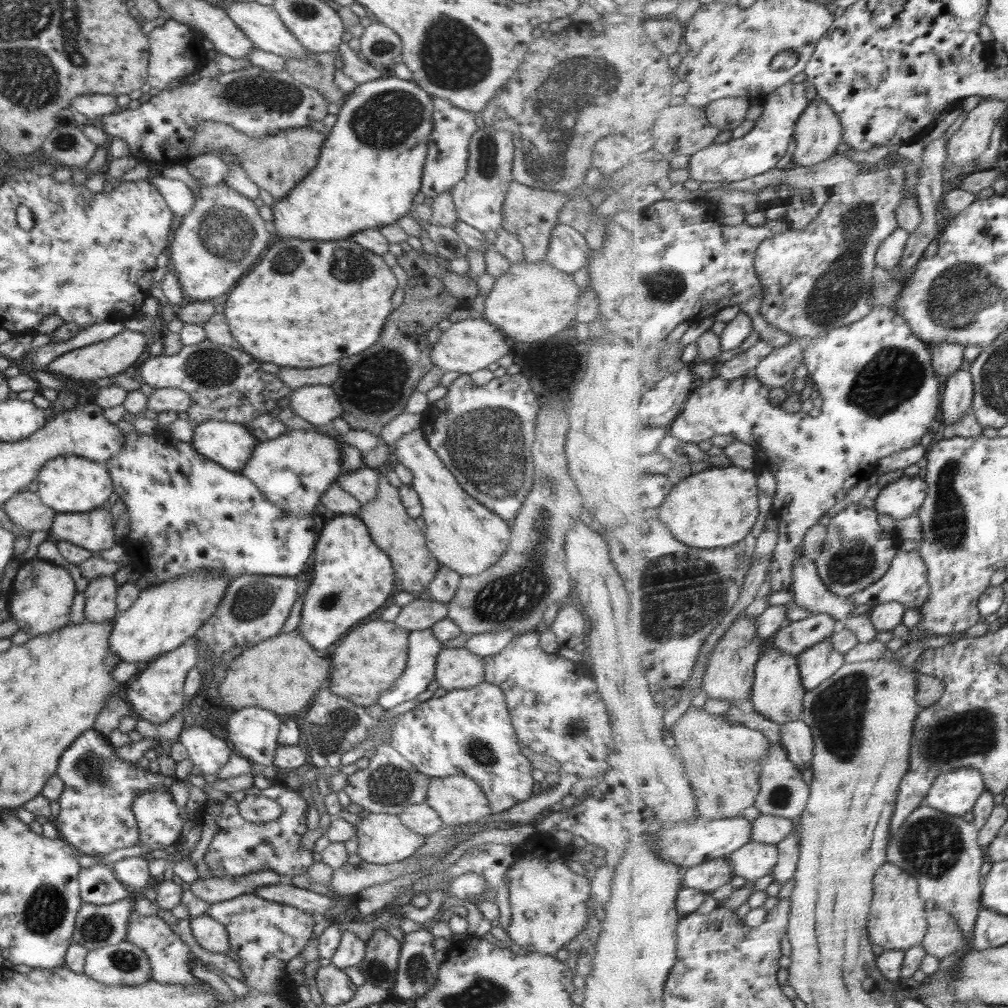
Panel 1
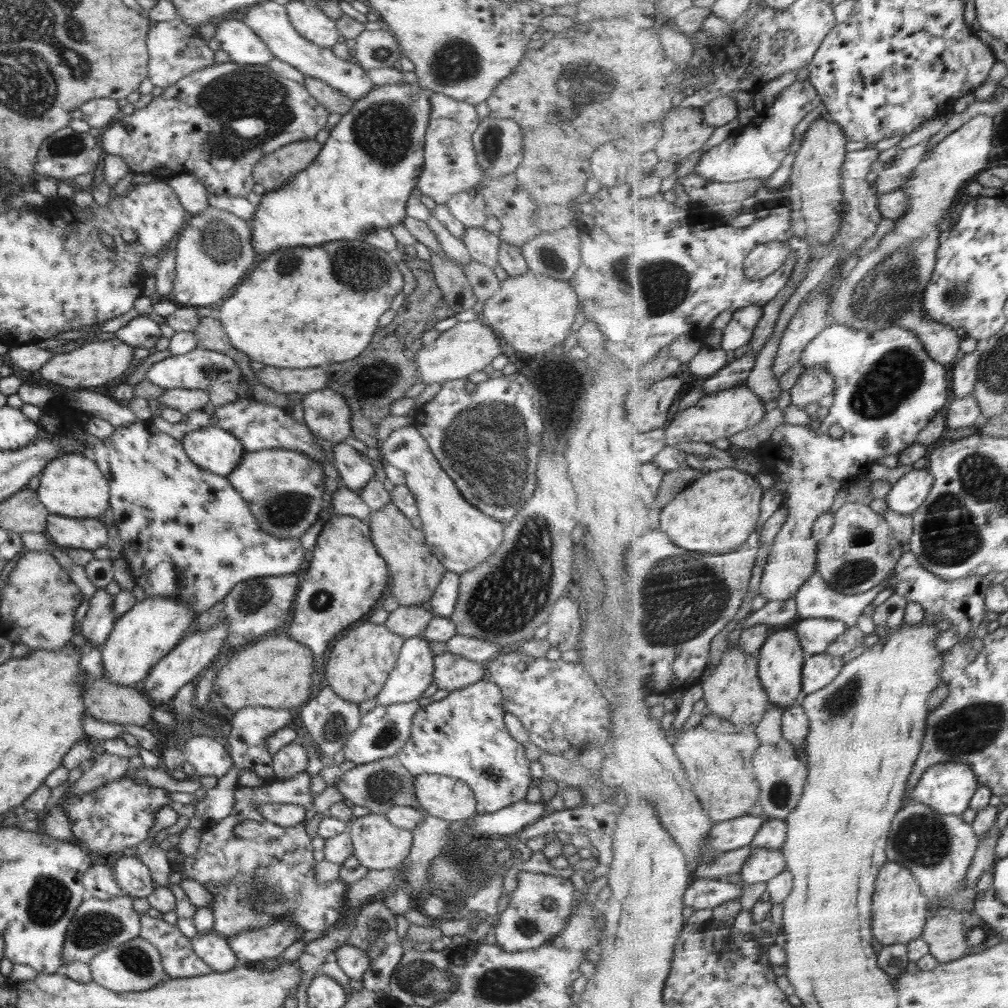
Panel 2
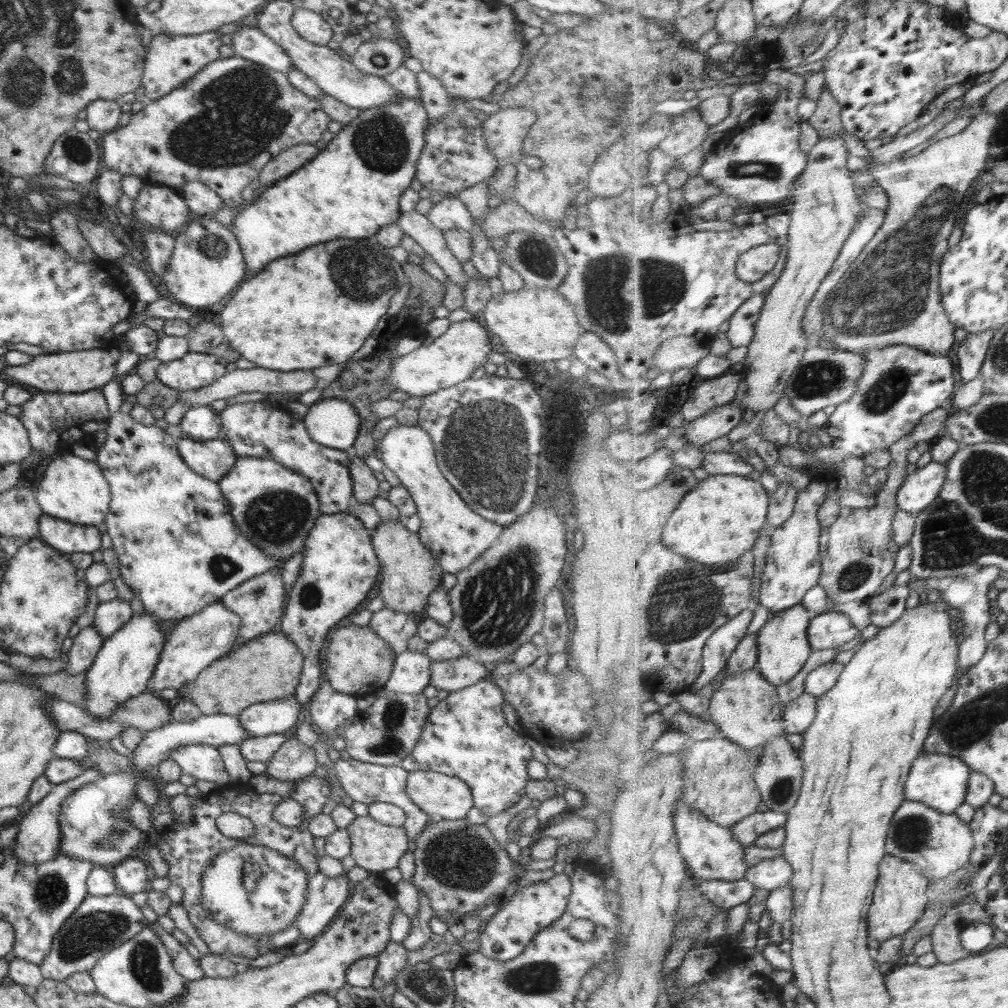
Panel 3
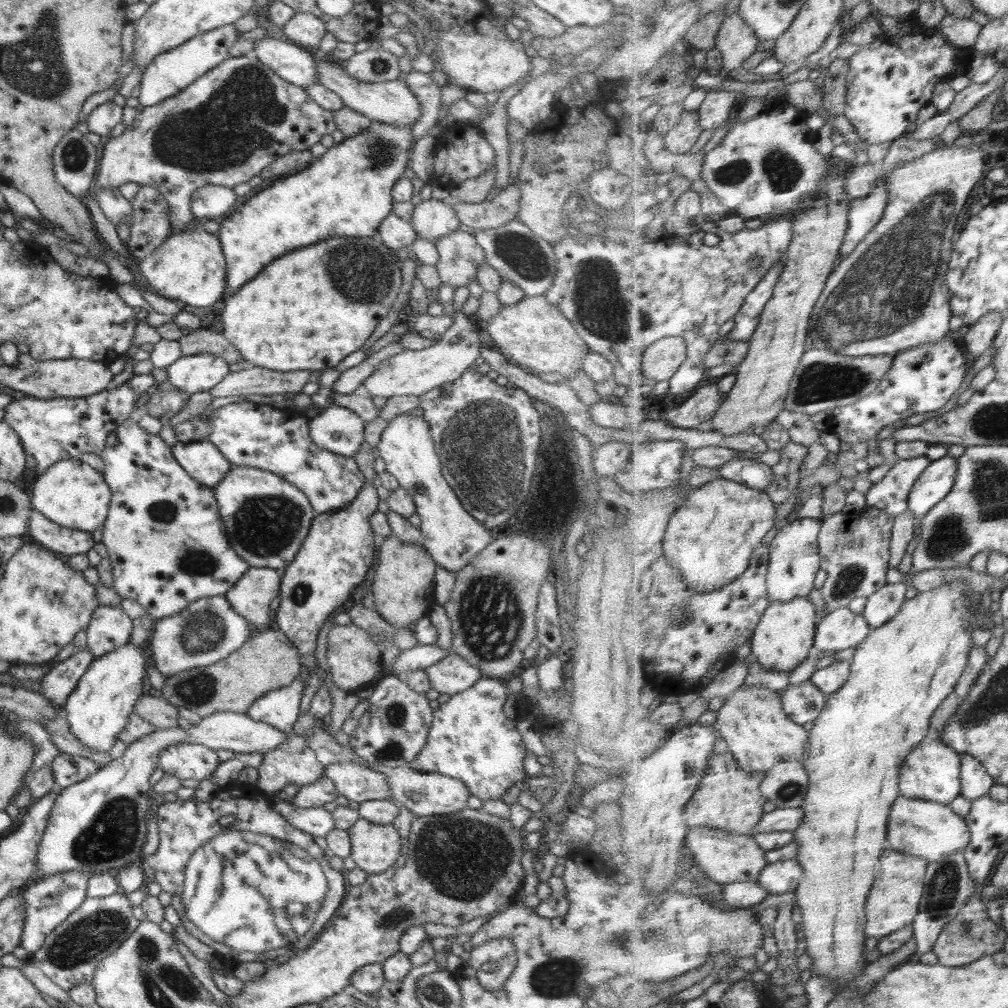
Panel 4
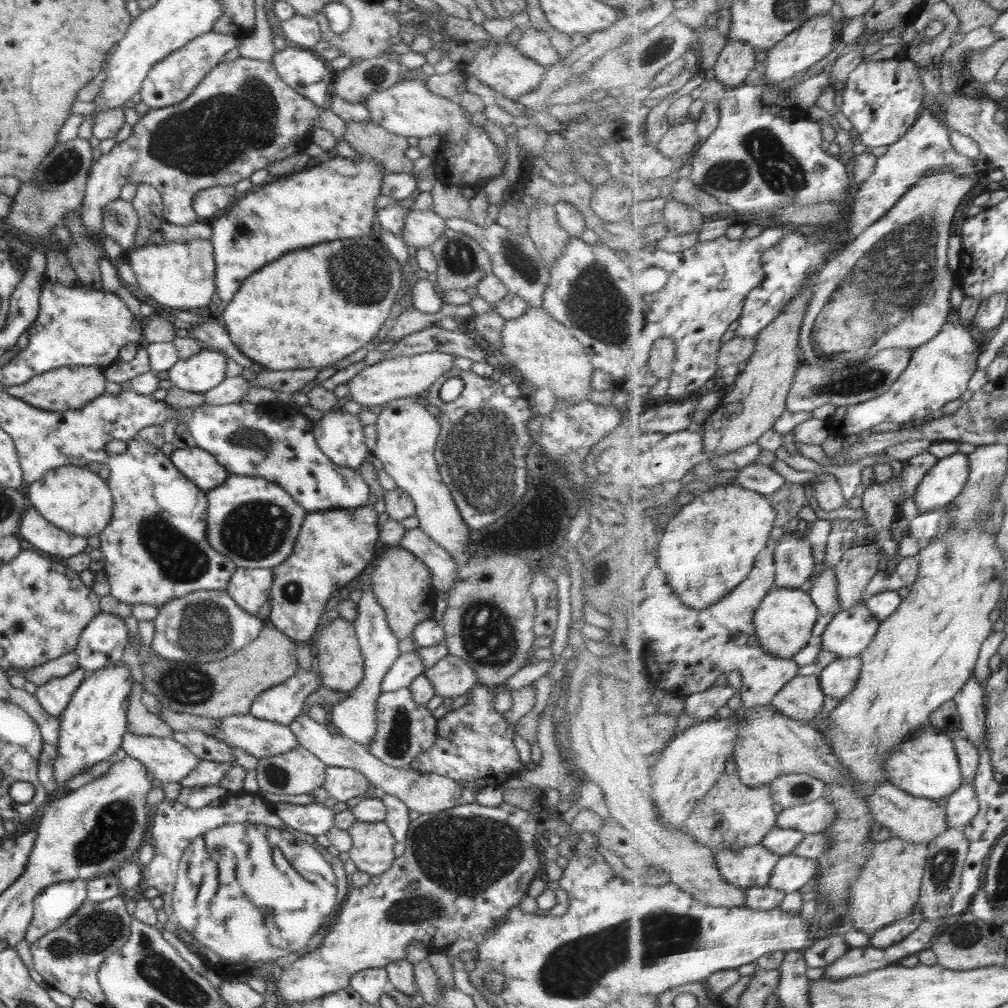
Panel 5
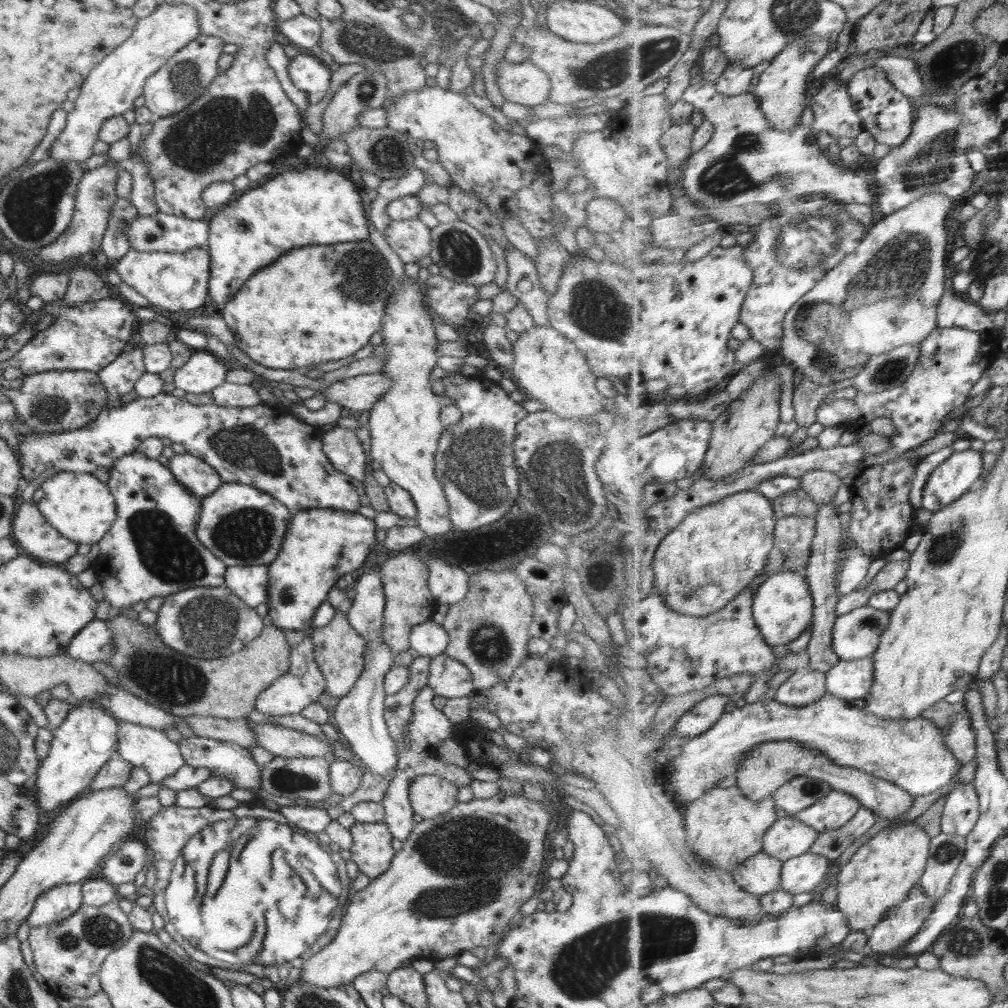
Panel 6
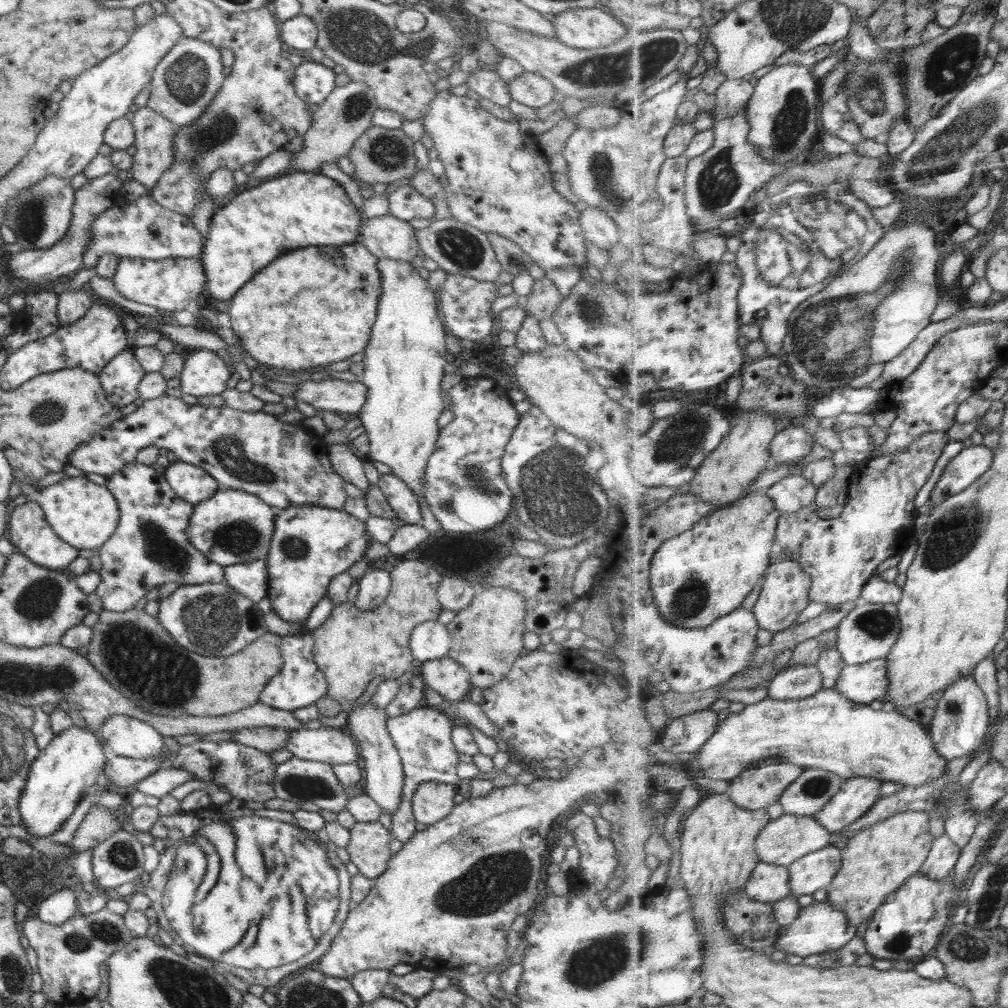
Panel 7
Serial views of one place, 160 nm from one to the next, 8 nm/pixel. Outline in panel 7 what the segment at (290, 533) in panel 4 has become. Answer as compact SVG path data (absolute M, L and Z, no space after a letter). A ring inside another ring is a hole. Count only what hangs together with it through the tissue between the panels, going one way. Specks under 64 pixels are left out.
M219 488L211 497L193 505L185 533L194 548L220 566L265 560L275 529L276 512L276 508L249 492Z

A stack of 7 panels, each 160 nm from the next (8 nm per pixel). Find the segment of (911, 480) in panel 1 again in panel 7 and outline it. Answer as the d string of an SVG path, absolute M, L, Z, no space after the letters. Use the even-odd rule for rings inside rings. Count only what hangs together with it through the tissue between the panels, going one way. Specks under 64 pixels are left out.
M972 445L966 447L949 464L944 476L937 484L931 496L933 509L940 506L952 495L960 494L972 486L980 477L988 472L995 459L995 450L986 445Z

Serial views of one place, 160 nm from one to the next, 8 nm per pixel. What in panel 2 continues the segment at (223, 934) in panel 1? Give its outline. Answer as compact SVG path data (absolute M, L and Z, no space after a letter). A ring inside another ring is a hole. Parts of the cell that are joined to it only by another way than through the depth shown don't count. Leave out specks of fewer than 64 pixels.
M216 931L197 933L191 938L194 952L216 972L224 972L243 963L230 948L227 939L219 937Z

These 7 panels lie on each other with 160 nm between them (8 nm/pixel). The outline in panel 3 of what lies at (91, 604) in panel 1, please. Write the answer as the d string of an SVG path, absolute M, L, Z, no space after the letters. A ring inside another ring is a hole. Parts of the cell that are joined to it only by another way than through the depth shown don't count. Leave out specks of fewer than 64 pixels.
M92 625L84 628L84 630L75 630L73 639L74 644L67 654L67 667L62 671L68 676L85 674L92 666L92 662L94 662L94 658L103 644L102 636Z

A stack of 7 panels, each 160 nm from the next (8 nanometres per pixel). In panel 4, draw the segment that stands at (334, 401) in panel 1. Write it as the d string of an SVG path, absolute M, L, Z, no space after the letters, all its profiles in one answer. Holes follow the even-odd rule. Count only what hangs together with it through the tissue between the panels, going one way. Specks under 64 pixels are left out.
M331 404L309 419L309 433L320 448L353 458L365 441L365 422L354 411Z

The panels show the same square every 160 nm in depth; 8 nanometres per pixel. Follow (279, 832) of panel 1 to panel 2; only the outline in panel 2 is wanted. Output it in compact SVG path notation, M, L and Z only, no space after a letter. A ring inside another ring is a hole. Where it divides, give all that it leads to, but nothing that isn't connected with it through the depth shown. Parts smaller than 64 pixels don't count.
M304 771L288 780L280 780L274 783L267 782L260 787L245 788L244 786L238 786L233 795L231 813L226 818L212 824L209 830L204 830L198 851L194 856L185 856L182 872L184 878L194 880L213 896L213 904L208 907L214 910L213 928L219 934L219 937L227 939L229 936L238 935L242 931L253 931L254 929L267 927L270 923L276 921L298 925L305 930L307 937L321 936L331 927L341 923L344 917L345 895L348 894L349 886L345 886L339 878L330 883L318 881L315 877L315 864L317 862L312 856L314 851L311 843L312 838L305 831L306 823L318 813L313 805L314 797L310 794L310 790L313 789L312 777ZM262 803L300 804L306 809L305 820L294 826L278 826L261 816L257 806ZM252 819L262 823L262 826L266 829L269 836L267 842L258 843L237 837L234 834L233 828L239 822ZM264 881L268 883L268 886L264 888L266 895L258 895L258 889L260 889L258 885L264 883Z

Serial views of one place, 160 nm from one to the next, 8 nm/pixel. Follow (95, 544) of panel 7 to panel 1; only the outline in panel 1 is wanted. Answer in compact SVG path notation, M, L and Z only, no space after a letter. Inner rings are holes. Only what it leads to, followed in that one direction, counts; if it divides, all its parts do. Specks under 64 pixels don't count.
M68 455L47 460L40 469L37 480L37 495L56 513L102 509L113 492L113 482L104 463L97 463L81 456Z

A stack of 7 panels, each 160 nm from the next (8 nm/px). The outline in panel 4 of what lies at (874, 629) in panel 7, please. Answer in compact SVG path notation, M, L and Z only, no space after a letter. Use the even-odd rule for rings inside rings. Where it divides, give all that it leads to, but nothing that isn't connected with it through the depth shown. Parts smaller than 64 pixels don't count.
M849 607L836 610L819 622L816 652L827 654L857 649L872 633L873 628L864 614L856 613Z

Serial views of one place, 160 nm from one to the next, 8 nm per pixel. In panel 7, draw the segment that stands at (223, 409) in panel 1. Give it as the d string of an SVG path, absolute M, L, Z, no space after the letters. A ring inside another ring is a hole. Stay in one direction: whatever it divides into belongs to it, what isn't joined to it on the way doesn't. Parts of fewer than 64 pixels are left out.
M198 348L185 354L185 363L181 372L179 388L192 396L220 395L227 389L227 382L233 369L214 351Z

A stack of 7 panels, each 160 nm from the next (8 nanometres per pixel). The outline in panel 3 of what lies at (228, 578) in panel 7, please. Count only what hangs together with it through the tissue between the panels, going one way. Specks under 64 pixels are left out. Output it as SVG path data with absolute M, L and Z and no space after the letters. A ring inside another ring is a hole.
M271 568L264 574L245 580L236 588L228 591L220 603L234 612L241 619L238 644L244 644L261 635L277 630L284 615L284 583L282 583L281 568Z

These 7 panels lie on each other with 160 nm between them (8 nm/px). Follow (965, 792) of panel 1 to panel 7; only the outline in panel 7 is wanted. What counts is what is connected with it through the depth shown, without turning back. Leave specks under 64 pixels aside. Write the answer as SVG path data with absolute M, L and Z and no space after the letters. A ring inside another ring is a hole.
M837 689L824 690L806 699L794 699L791 701L776 700L769 696L763 701L746 706L743 711L737 713L731 713L726 720L724 720L720 726L718 732L712 736L711 740L708 740L708 744L702 751L698 752L697 761L700 768L705 773L706 777L712 779L722 779L728 782L738 779L743 772L750 770L758 766L760 763L766 763L768 760L780 759L790 763L799 764L803 767L811 769L812 767L820 767L832 772L836 772L840 776L847 779L854 778L856 776L875 776L880 780L900 782L907 785L922 786L924 784L930 784L933 780L942 778L948 772L948 760L943 758L939 750L936 749L935 741L932 738L933 734L931 729L924 726L921 722L912 720L909 716L902 714L898 710L892 708L883 708L880 710L874 710L872 706L866 703L859 703L851 698L848 698L844 693L840 693Z

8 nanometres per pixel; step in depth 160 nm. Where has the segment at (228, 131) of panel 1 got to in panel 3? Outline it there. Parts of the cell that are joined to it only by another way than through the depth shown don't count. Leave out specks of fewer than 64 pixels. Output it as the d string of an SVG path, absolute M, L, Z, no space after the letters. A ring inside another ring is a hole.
M297 144L280 152L275 160L268 162L260 172L259 181L263 187L272 186L280 179L286 178L292 172L303 168L311 162L318 154L319 150L313 144Z

